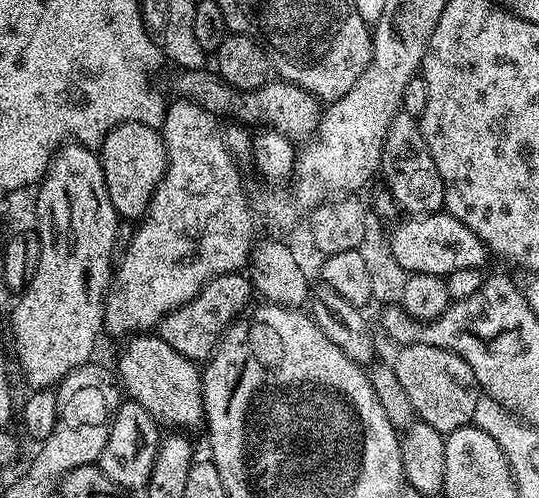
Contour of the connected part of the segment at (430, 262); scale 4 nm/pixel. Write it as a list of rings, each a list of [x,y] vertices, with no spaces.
[[[447,212],[422,219],[405,219],[389,235],[389,246],[396,262],[408,274],[438,275],[447,278],[454,272],[484,268],[488,249],[476,233]]]

